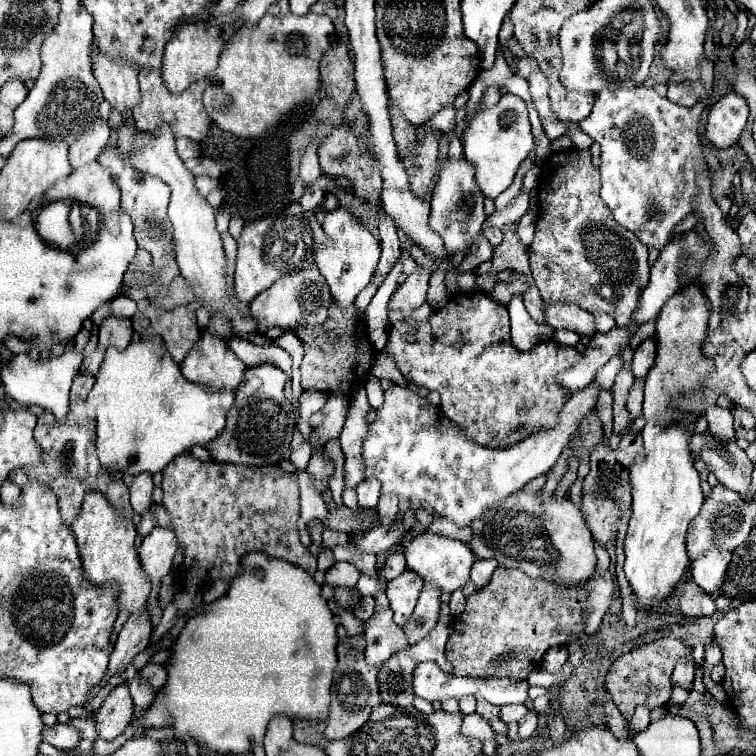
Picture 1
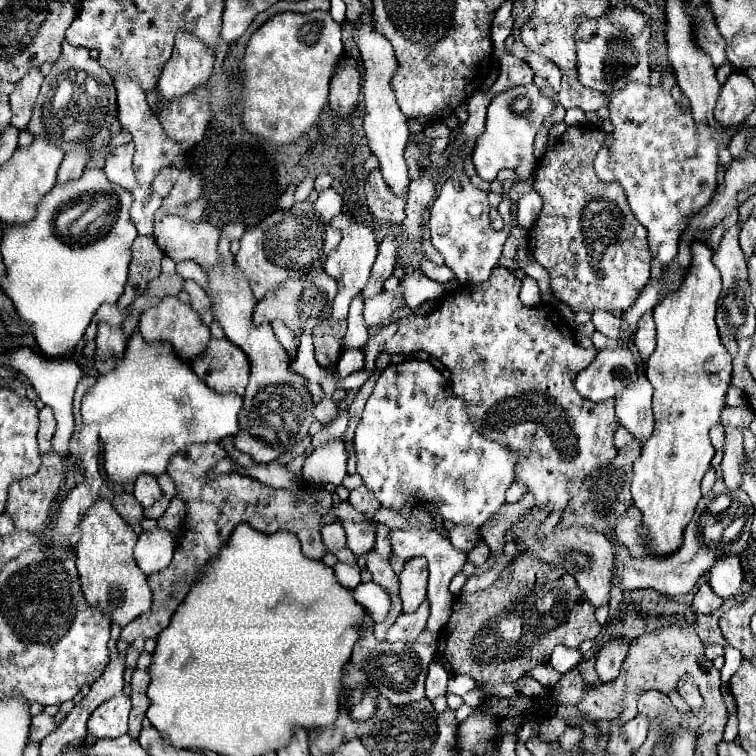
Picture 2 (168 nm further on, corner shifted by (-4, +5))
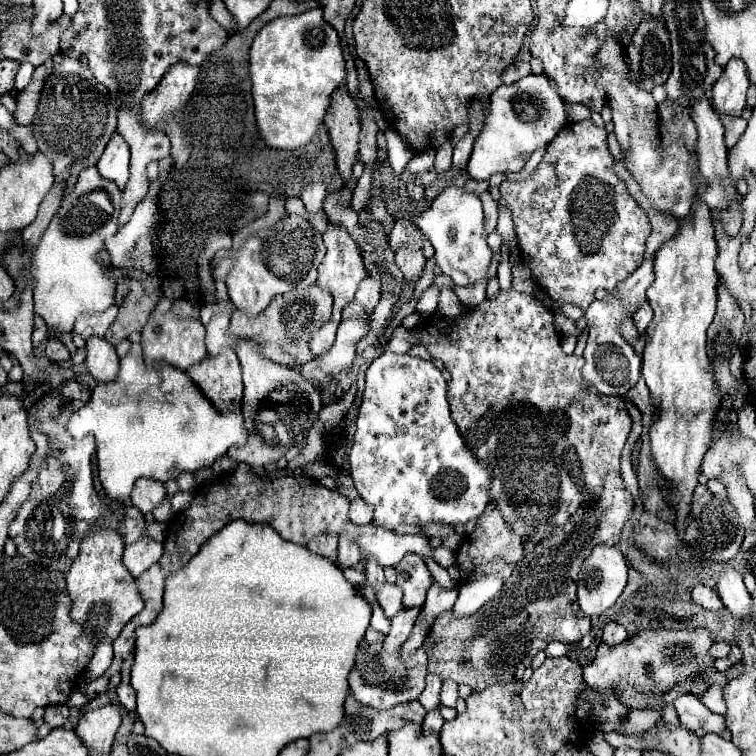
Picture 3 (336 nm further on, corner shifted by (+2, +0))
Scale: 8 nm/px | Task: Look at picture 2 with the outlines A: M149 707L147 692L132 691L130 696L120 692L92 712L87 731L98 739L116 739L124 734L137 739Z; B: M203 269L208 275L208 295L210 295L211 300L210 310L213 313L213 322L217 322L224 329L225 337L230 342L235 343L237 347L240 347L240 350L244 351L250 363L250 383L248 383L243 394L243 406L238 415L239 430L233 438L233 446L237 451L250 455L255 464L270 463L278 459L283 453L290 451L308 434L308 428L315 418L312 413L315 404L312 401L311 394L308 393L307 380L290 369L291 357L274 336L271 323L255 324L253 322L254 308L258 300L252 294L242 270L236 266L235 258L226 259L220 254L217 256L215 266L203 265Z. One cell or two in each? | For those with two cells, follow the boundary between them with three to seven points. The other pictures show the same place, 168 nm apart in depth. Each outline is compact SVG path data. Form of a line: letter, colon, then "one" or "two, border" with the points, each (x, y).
A: two, border (130, 696), (128, 715), (127, 733)
B: one

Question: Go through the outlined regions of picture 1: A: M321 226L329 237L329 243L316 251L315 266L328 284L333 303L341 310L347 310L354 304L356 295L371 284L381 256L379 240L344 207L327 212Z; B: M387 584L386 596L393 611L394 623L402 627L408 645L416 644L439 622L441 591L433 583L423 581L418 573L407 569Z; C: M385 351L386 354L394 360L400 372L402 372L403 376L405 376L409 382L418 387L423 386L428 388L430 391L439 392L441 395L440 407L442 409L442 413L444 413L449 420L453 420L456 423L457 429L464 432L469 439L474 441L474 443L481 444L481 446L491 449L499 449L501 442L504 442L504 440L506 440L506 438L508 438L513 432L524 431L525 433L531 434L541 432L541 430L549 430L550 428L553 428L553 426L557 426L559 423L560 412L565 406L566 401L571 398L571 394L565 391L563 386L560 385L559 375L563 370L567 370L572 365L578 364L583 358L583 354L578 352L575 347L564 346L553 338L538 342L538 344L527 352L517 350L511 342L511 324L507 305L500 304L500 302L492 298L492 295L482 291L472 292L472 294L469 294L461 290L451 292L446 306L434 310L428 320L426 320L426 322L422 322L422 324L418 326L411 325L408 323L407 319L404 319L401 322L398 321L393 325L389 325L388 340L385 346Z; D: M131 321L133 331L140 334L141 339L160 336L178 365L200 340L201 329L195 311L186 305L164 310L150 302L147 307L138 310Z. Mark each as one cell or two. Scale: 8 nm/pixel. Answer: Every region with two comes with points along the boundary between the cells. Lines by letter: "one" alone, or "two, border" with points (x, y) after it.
A: one
B: two, border (425, 581), (419, 591), (413, 612), (400, 626)
C: one
D: one

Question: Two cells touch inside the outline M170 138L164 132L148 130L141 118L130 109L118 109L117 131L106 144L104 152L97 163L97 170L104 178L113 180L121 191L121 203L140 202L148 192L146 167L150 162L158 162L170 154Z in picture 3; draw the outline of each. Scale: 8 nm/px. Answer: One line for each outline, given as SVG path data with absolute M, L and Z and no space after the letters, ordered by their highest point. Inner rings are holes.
M118 109L117 111L117 132L119 132L123 139L126 140L130 149L130 161L129 161L129 178L124 191L121 191L121 203L134 203L140 202L142 198L145 198L148 192L148 178L146 167L150 162L158 162L163 158L166 158L170 154L170 138L164 134L164 132L152 132L148 130L145 123L141 123L141 118L130 109Z
M115 131L97 163L97 170L101 176L113 180L120 191L124 191L128 183L130 155L126 140Z

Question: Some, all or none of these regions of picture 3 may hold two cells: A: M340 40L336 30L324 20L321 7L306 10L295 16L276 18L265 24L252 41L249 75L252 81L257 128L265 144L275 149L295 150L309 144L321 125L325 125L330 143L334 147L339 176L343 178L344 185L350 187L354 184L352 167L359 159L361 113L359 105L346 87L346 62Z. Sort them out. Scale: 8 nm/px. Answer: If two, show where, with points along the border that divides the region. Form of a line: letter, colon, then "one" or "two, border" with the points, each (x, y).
A: two, border (345, 85), (341, 84), (331, 94), (329, 106), (323, 115), (323, 124)

